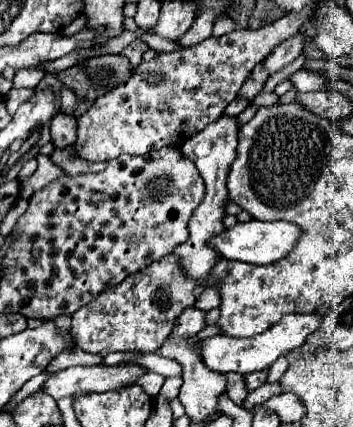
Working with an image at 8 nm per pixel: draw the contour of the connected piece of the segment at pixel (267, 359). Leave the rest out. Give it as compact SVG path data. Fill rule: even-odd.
M307 313L307 315L285 315L281 317L273 327L269 327L265 333L255 335L255 337L225 337L225 335L215 335L209 339L203 339L199 343L199 353L205 363L215 373L253 373L253 371L263 371L271 367L277 357L291 353L295 347L303 345L307 335L313 333L321 325L321 315Z

